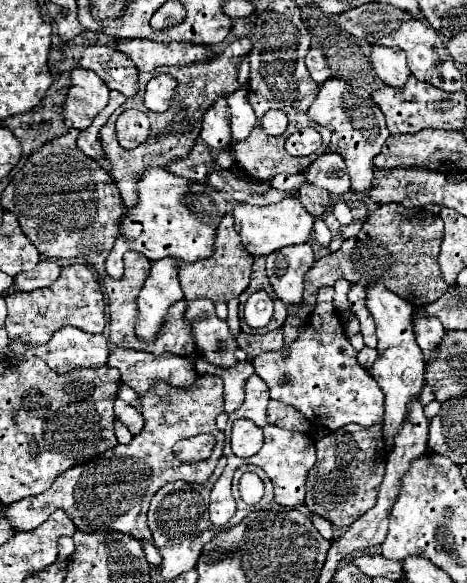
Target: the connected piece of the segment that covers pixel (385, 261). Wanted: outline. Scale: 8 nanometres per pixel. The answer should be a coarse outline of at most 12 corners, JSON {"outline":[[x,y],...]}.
{"outline":[[379,206],[359,236],[304,277],[317,290],[339,278],[385,284],[411,306],[447,292],[437,256],[443,220]]}

